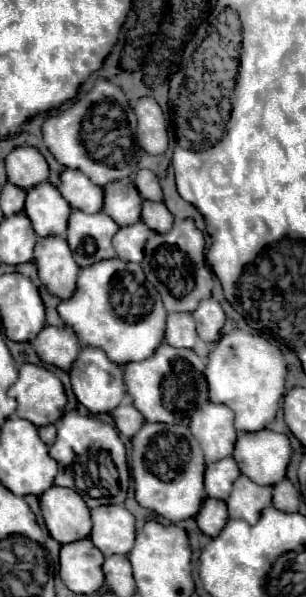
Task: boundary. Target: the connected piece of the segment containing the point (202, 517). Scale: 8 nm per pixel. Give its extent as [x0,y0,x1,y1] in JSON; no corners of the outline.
[196,499,228,537]

